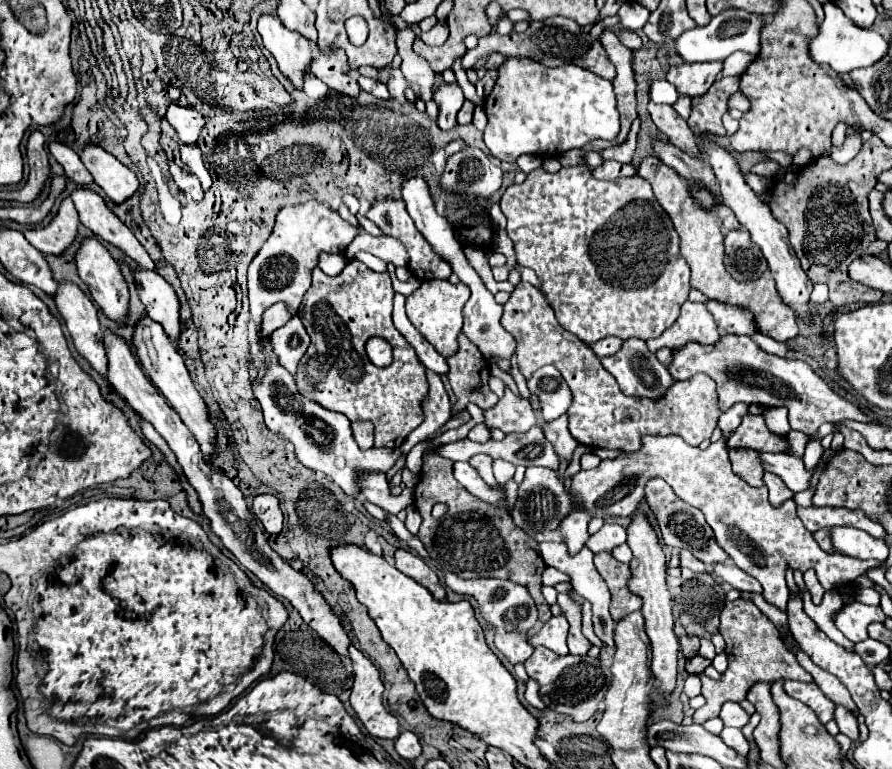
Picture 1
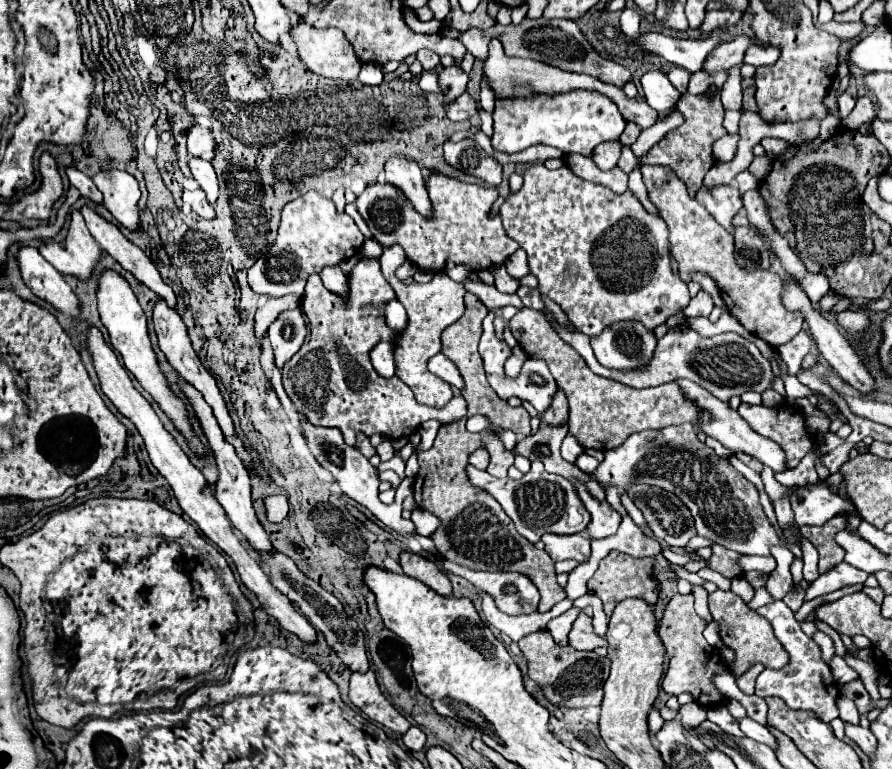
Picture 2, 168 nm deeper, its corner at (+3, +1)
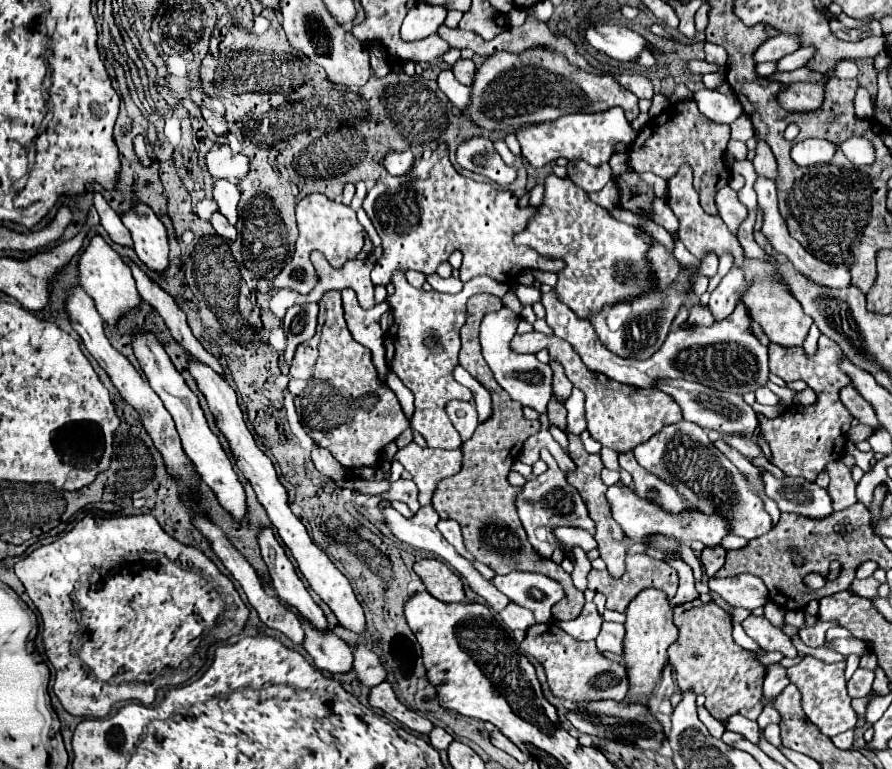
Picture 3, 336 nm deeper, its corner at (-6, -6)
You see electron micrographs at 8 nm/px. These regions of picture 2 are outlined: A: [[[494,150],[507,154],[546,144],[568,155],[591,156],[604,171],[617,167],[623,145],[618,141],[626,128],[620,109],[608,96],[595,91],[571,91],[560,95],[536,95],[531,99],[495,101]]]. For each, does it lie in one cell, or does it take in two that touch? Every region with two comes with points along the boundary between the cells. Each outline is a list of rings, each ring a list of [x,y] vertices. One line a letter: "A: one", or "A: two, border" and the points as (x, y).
A: two, border (617, 141), (603, 141), (591, 155)

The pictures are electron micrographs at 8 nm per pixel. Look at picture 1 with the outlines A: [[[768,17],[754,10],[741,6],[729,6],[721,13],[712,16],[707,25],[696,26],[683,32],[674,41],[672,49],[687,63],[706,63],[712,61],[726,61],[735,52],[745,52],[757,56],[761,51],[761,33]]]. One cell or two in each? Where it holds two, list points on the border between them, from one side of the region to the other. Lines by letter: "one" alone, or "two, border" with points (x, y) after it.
A: one

